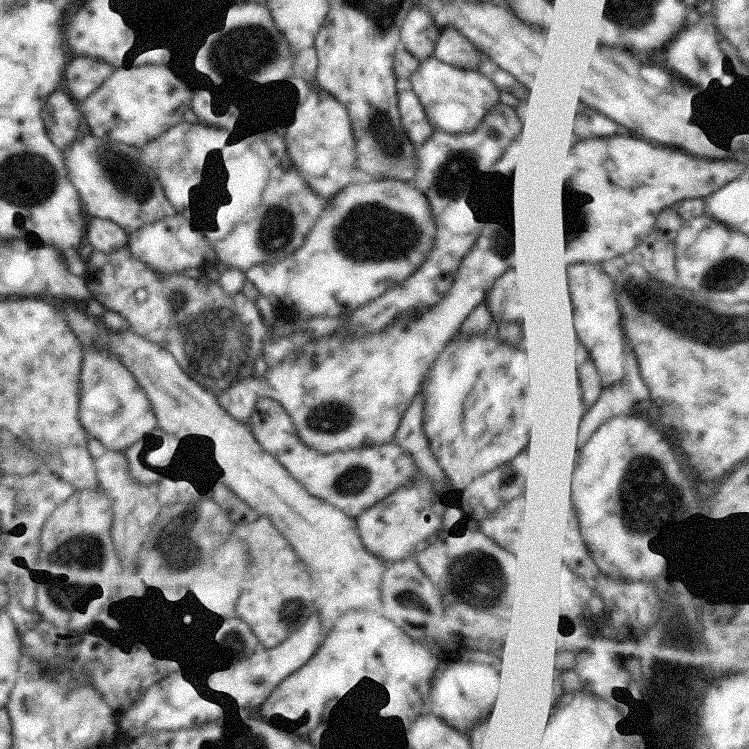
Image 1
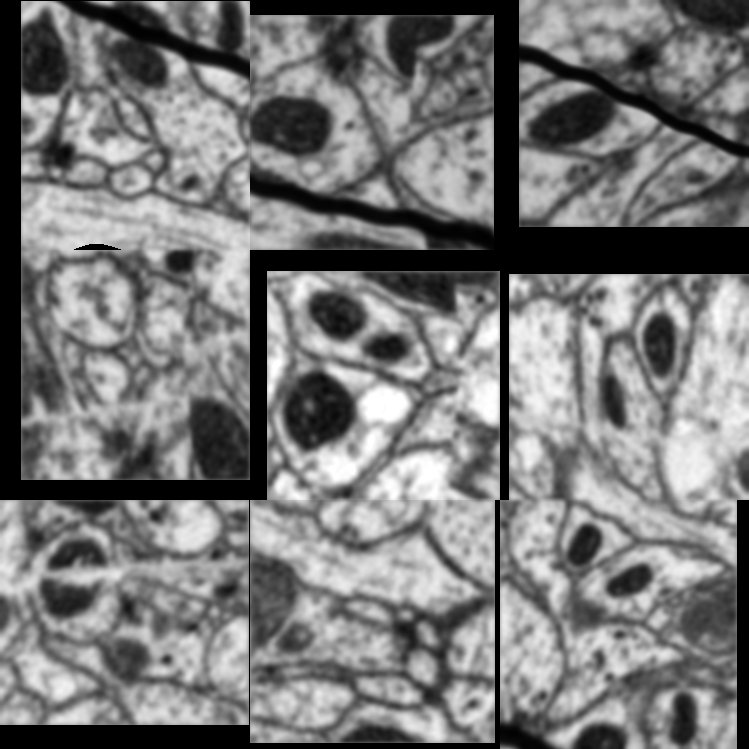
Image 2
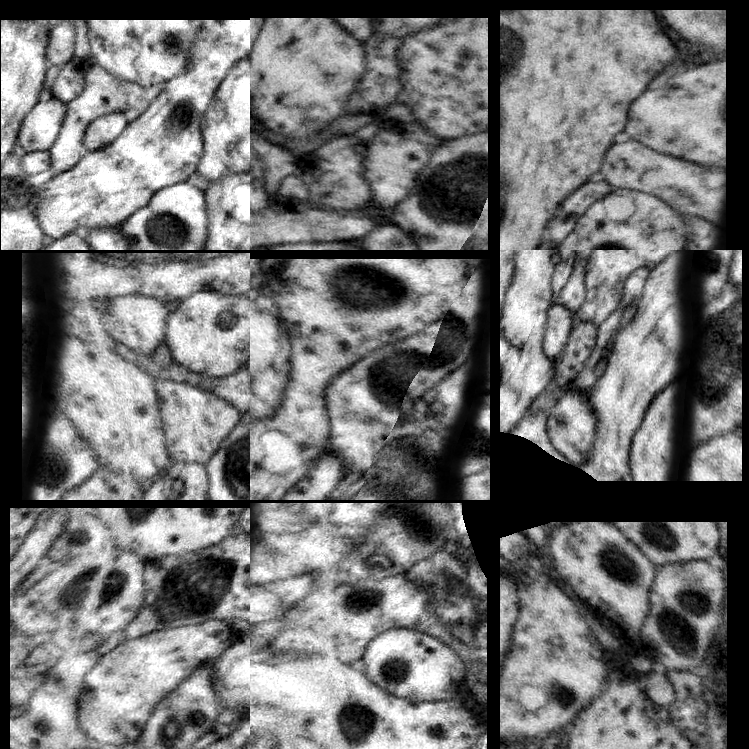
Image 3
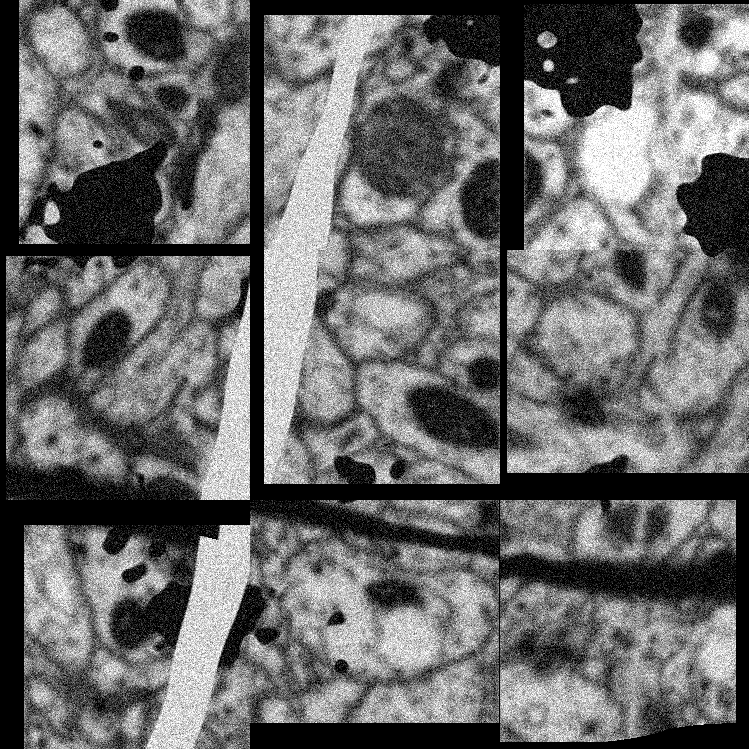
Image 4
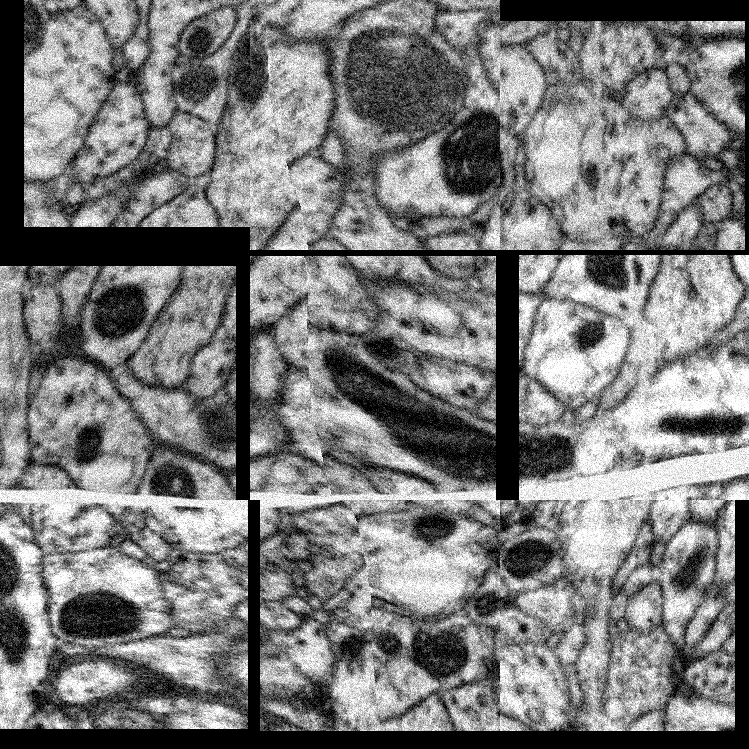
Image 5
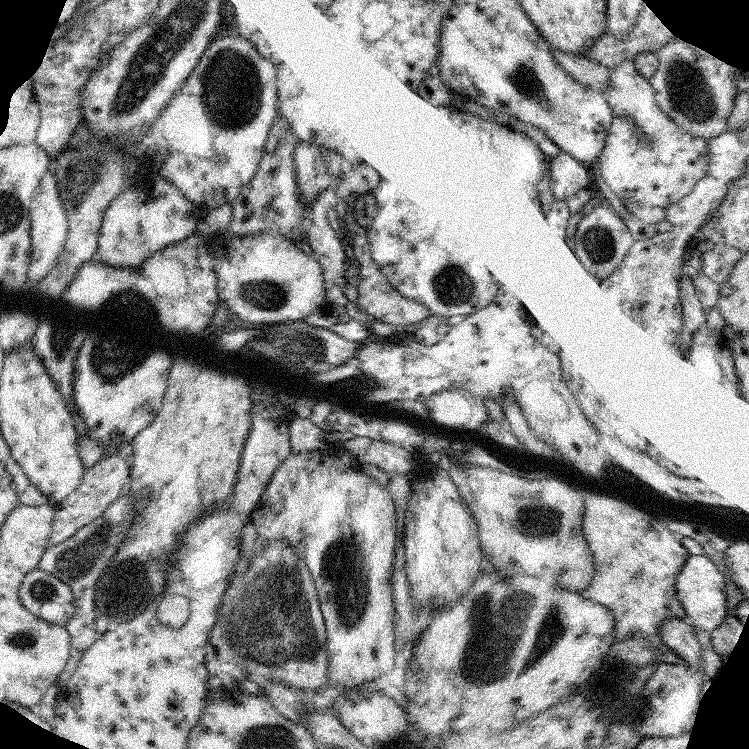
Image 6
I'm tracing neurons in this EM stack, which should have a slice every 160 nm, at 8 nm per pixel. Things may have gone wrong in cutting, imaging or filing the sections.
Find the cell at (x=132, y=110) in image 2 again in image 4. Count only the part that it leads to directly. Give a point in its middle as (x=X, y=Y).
(x=45, y=354)

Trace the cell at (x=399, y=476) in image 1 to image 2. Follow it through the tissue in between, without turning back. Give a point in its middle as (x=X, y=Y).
(x=588, y=539)

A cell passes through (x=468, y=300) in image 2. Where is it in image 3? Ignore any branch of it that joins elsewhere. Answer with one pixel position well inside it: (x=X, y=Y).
(x=688, y=712)

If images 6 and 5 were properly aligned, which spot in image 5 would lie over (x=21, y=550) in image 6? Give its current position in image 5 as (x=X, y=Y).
(x=160, y=83)

